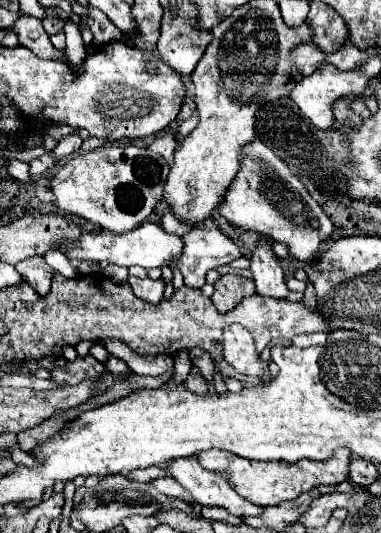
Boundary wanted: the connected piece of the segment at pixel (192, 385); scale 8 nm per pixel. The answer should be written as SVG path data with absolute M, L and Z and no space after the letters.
M195 365L191 367L190 373L185 380L185 386L191 392L201 394L202 396L207 395L208 386L205 384L199 369Z

